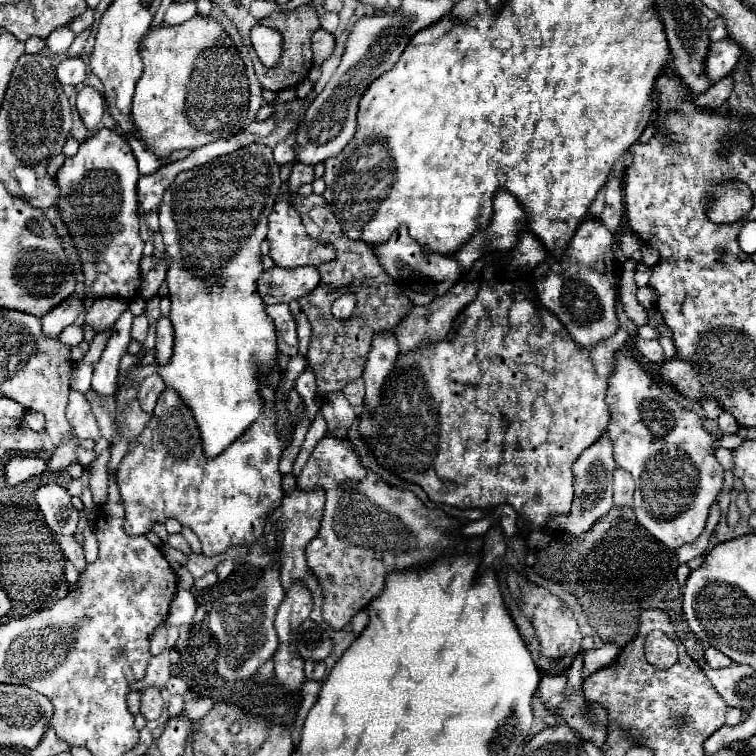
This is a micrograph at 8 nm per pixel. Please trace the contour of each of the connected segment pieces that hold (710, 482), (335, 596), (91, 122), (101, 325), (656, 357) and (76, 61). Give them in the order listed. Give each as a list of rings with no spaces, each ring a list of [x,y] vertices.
[[[621,347],[613,361],[607,389],[607,405],[611,409],[607,433],[613,441],[615,463],[627,469],[635,479],[633,511],[637,515],[637,521],[641,521],[641,525],[653,537],[657,537],[663,545],[669,545],[671,549],[693,543],[703,533],[709,509],[713,503],[719,501],[719,493],[723,489],[725,469],[715,459],[713,449],[717,437],[703,425],[703,417],[689,409],[683,409],[675,397],[667,395],[647,373],[647,369],[629,353],[627,347]]]
[[[323,437],[297,485],[299,489],[321,487],[327,493],[321,529],[305,547],[305,559],[323,591],[323,621],[335,631],[347,629],[351,617],[381,593],[387,573],[433,563],[461,539],[453,535],[455,521],[441,509],[437,513],[425,507],[411,491],[389,487],[365,469],[347,439]]]
[[[83,87],[77,93],[77,111],[87,129],[97,129],[105,111],[103,95],[93,87]]]
[[[99,297],[91,309],[87,311],[87,323],[93,325],[99,333],[105,331],[107,327],[111,327],[119,315],[129,307],[129,301],[127,299],[121,299],[121,297]]]
[[[637,337],[635,341],[635,347],[639,349],[639,353],[653,361],[653,363],[662,363],[664,359],[664,351],[658,340],[641,339]]]
[[[67,57],[57,65],[57,79],[63,85],[81,85],[85,81],[85,63],[79,57]]]

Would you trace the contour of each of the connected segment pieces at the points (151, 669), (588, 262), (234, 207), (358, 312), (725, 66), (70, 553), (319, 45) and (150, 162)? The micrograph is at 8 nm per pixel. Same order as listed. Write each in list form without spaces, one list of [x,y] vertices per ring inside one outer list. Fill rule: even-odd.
[[[165,649],[161,655],[153,655],[151,661],[149,661],[149,667],[147,667],[147,675],[145,679],[133,683],[133,691],[139,691],[147,685],[157,685],[157,687],[165,687],[167,679],[171,677],[169,675],[169,651],[171,649]]]
[[[585,219],[579,225],[575,237],[569,241],[567,251],[559,261],[555,257],[549,257],[545,263],[537,265],[531,271],[541,303],[561,319],[565,329],[581,347],[591,347],[601,339],[615,335],[619,325],[615,317],[617,275],[613,275],[615,267],[611,261],[613,259],[611,245],[613,235],[607,231],[603,223]],[[557,263],[565,267],[563,273],[557,273]]]
[[[251,143],[229,155],[221,155],[217,159],[217,171],[179,173],[171,187],[167,187],[165,201],[161,201],[159,207],[161,235],[165,253],[169,255],[167,283],[175,345],[169,363],[157,365],[157,373],[193,411],[207,457],[225,451],[259,417],[263,403],[257,393],[257,369],[269,371],[275,367],[267,365],[277,357],[275,325],[265,313],[265,303],[257,293],[257,279],[263,273],[259,243],[267,235],[267,217],[279,197],[279,189],[279,165],[273,159],[273,149],[261,143]],[[231,173],[233,181],[225,181]]]
[[[291,193],[291,205],[299,211],[303,225],[313,239],[327,239],[337,249],[337,259],[319,267],[321,285],[313,289],[313,293],[307,293],[299,299],[301,311],[309,317],[313,327],[307,361],[317,375],[317,391],[321,395],[337,393],[349,381],[363,375],[373,335],[379,331],[393,331],[397,327],[397,321],[401,321],[401,317],[405,317],[405,313],[409,311],[411,301],[405,295],[399,295],[395,281],[385,273],[385,269],[381,269],[373,249],[365,241],[349,239],[337,227],[323,195],[313,193],[309,197],[299,197],[297,193]],[[341,289],[347,289],[357,297],[357,307],[345,321],[335,319],[331,313],[331,305],[337,297],[341,297]]]
[[[729,37],[717,43],[711,43],[709,57],[707,57],[707,77],[709,81],[717,83],[719,79],[727,77],[737,63],[743,57],[743,49],[737,41],[731,41]]]
[[[65,535],[65,537],[59,539],[59,545],[69,545],[69,549],[63,549],[63,553],[65,553],[65,557],[75,565],[75,569],[77,569],[79,573],[83,573],[85,567],[87,567],[87,561],[85,561],[85,557],[83,557],[83,547],[77,545],[75,537],[73,537],[73,535]]]
[[[319,29],[313,35],[313,61],[317,65],[321,65],[325,59],[329,59],[335,51],[335,37],[331,33],[327,33],[325,29]]]
[[[127,135],[125,139],[127,139],[129,145],[133,147],[133,153],[135,153],[135,159],[137,159],[137,165],[139,165],[139,173],[141,173],[141,175],[155,173],[155,171],[161,167],[159,157],[153,155],[153,153],[149,153],[133,135]]]

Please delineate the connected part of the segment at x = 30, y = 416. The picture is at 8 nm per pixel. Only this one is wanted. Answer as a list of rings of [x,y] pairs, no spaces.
[[[27,411],[25,417],[23,417],[23,421],[25,421],[33,431],[37,431],[37,433],[45,429],[45,419],[43,419],[41,413],[37,413],[37,411]]]

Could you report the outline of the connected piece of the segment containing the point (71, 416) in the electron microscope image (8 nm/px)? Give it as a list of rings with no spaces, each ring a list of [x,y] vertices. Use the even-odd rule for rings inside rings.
[[[71,389],[69,393],[69,403],[67,403],[67,421],[73,427],[73,433],[79,439],[99,439],[99,427],[97,421],[91,413],[89,401],[85,399],[83,393]]]

